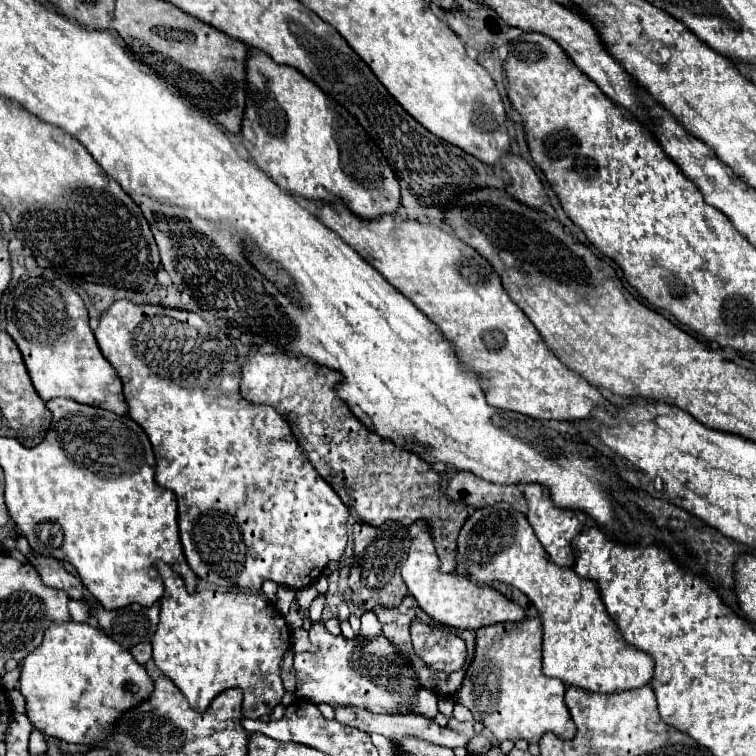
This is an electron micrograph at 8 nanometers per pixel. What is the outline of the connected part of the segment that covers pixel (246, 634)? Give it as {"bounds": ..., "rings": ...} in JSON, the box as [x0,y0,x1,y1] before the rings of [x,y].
{"bounds":[151,561,291,719],"rings":[[[163,561],[155,563],[155,569],[165,585],[165,597],[161,603],[161,615],[157,631],[151,639],[153,645],[153,661],[165,673],[179,691],[187,697],[189,705],[195,711],[205,711],[215,695],[229,687],[239,687],[243,691],[243,717],[259,719],[261,715],[269,715],[275,705],[281,703],[285,695],[281,683],[281,661],[285,653],[291,649],[291,631],[277,613],[277,609],[263,597],[253,593],[217,593],[217,591],[195,591],[187,593],[183,579],[171,571],[171,567]]]}

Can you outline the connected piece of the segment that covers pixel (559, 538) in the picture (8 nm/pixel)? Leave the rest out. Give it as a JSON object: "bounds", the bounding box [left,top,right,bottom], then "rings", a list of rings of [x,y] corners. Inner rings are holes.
{"bounds":[523,483,581,567],"rings":[[[531,483],[531,485],[525,485],[525,491],[523,491],[525,499],[527,499],[527,505],[529,505],[529,511],[527,511],[527,521],[529,525],[533,527],[537,539],[541,541],[543,549],[549,553],[551,561],[557,563],[559,567],[573,567],[575,563],[575,557],[573,557],[573,549],[571,549],[571,539],[575,535],[579,535],[581,531],[581,523],[579,519],[575,517],[573,511],[569,509],[559,509],[551,503],[549,499],[549,493],[545,487],[537,485],[537,483]]]}

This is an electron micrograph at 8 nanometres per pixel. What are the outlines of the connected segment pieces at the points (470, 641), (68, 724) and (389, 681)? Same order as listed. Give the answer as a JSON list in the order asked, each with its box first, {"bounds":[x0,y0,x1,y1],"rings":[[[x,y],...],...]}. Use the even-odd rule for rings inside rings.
[{"bounds":[461,631,475,665],"rings":[[[461,631],[461,639],[467,643],[467,665],[471,665],[475,657],[475,633],[473,631]]]},{"bounds":[19,623,153,745],"rings":[[[51,623],[51,627],[45,631],[43,643],[35,651],[31,651],[19,663],[19,667],[19,691],[27,701],[27,717],[33,727],[39,729],[43,735],[77,745],[93,745],[95,741],[101,741],[111,735],[111,727],[119,719],[119,715],[147,699],[153,691],[153,681],[147,675],[145,667],[139,665],[127,649],[123,649],[119,643],[103,635],[101,629],[89,623]]]},{"bounds":[295,621,419,713],"rings":[[[323,621],[309,629],[309,641],[317,651],[295,653],[297,697],[315,705],[327,703],[337,707],[363,707],[371,713],[407,713],[407,701],[419,689],[415,673],[409,663],[395,651],[395,647],[381,635],[377,641],[357,637],[353,641],[343,635],[331,635]]]}]

